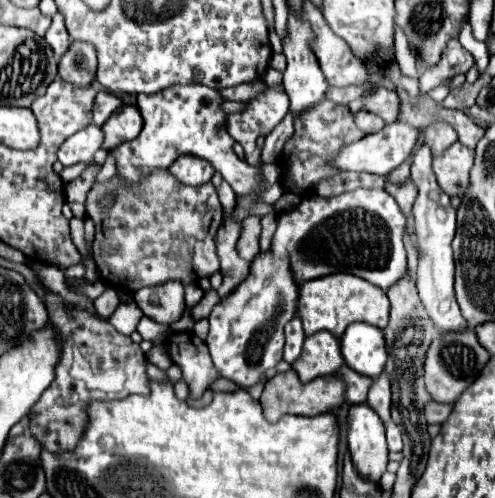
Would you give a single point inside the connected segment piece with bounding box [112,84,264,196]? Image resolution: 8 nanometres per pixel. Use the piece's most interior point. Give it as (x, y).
(189, 119)

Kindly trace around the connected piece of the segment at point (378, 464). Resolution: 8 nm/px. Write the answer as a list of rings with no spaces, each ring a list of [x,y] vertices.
[[[366,404],[350,408],[348,446],[356,472],[366,480],[378,482],[388,466],[388,448],[382,420]]]

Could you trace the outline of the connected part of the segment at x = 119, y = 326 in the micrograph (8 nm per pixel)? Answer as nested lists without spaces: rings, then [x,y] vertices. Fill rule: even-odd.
[[[128,300],[128,302],[120,302],[116,312],[108,320],[120,334],[132,334],[140,318],[142,318],[142,310],[134,300]]]

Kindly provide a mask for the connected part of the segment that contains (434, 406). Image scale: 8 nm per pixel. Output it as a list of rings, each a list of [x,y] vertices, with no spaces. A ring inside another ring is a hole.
[[[434,400],[424,404],[424,414],[428,424],[442,424],[450,416],[450,412],[452,412],[452,404],[440,404]]]

